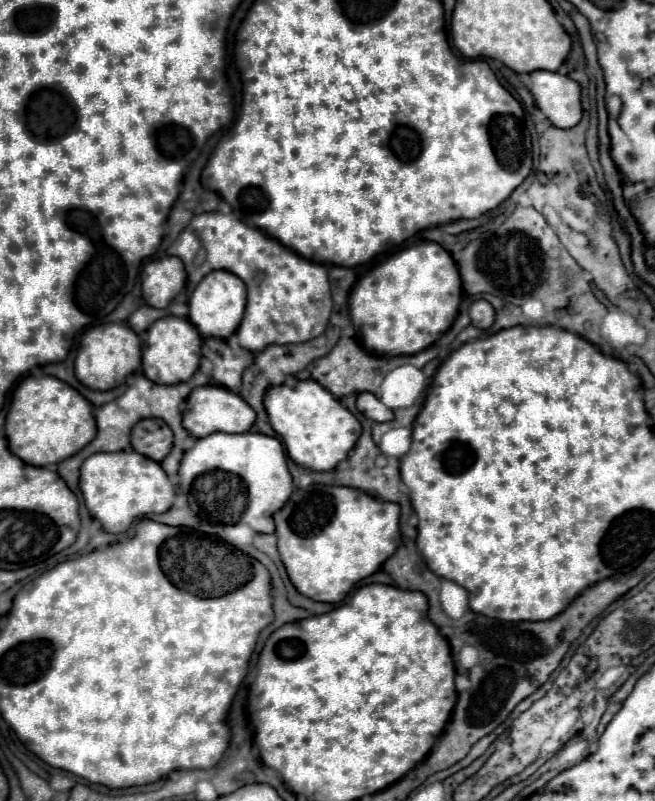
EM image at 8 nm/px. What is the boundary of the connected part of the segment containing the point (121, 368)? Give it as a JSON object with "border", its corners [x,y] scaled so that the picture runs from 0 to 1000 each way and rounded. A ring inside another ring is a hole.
{"border":[[[162,403],[162,406],[140,408],[128,416],[113,451],[113,466],[116,466],[116,473],[134,486],[165,488],[186,481],[189,473],[214,458],[214,446],[217,446],[217,438],[214,438],[211,418],[195,406]]]}

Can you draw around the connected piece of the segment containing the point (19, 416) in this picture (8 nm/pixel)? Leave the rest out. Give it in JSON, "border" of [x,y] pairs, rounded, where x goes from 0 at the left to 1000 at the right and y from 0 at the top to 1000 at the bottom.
{"border":[[[76,468],[40,471],[21,486],[15,513],[9,518],[9,548],[12,561],[37,578],[52,583],[85,581],[119,566],[144,548],[144,543],[147,526],[140,521],[140,506],[92,473]]]}

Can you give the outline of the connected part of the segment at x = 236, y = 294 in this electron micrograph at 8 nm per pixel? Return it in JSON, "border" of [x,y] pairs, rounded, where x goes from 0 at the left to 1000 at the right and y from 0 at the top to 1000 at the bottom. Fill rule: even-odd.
{"border":[[[324,338],[296,361],[296,366],[290,371],[287,398],[293,401],[293,406],[299,406],[299,411],[308,421],[345,423],[363,411],[366,396],[373,393],[373,381],[376,381],[376,358],[373,358],[373,353],[348,338]]]}

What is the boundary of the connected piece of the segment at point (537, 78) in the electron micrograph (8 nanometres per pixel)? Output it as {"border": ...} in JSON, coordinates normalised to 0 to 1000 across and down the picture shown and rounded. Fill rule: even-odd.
{"border":[[[818,89],[818,91],[809,91],[809,101],[812,101],[809,104],[809,116],[815,119],[818,134],[837,146],[837,151],[846,159],[867,161],[867,159],[876,159],[885,151],[885,146],[889,146],[885,106],[879,101],[873,101],[864,94],[843,91],[843,89]]]}

